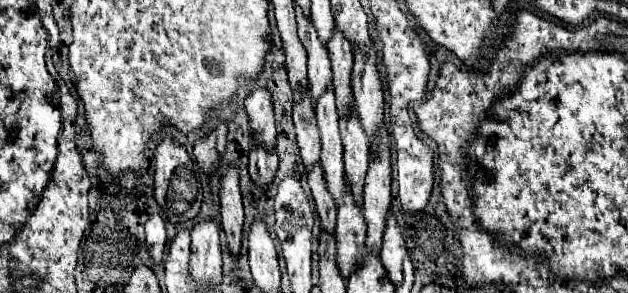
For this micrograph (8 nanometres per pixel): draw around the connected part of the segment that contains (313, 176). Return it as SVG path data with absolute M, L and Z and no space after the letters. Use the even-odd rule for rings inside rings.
M315 163L315 167L311 167L311 171L307 173L307 181L313 193L313 201L315 201L315 209L319 213L321 219L321 227L325 231L335 229L335 219L337 219L337 205L335 199L331 199L331 193L327 191L327 183L323 179L323 169L321 163Z

